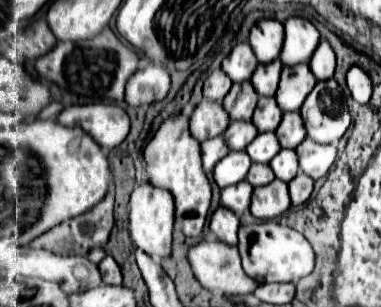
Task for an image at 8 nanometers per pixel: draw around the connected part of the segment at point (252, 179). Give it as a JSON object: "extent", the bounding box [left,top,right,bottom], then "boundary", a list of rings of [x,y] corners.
{"extent":[247,164,275,186],"boundary":[[[253,164],[249,174],[247,174],[247,182],[251,186],[265,186],[265,184],[269,184],[273,180],[275,180],[275,174],[273,174],[269,164]]]}

